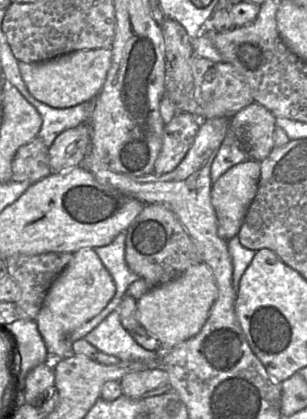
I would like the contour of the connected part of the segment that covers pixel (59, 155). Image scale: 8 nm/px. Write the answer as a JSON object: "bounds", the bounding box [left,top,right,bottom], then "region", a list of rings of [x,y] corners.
{"bounds":[49,123,92,173],"region":[[[88,123],[79,124],[59,134],[49,147],[49,164],[51,173],[65,172],[81,165],[91,143],[92,129]]]}

